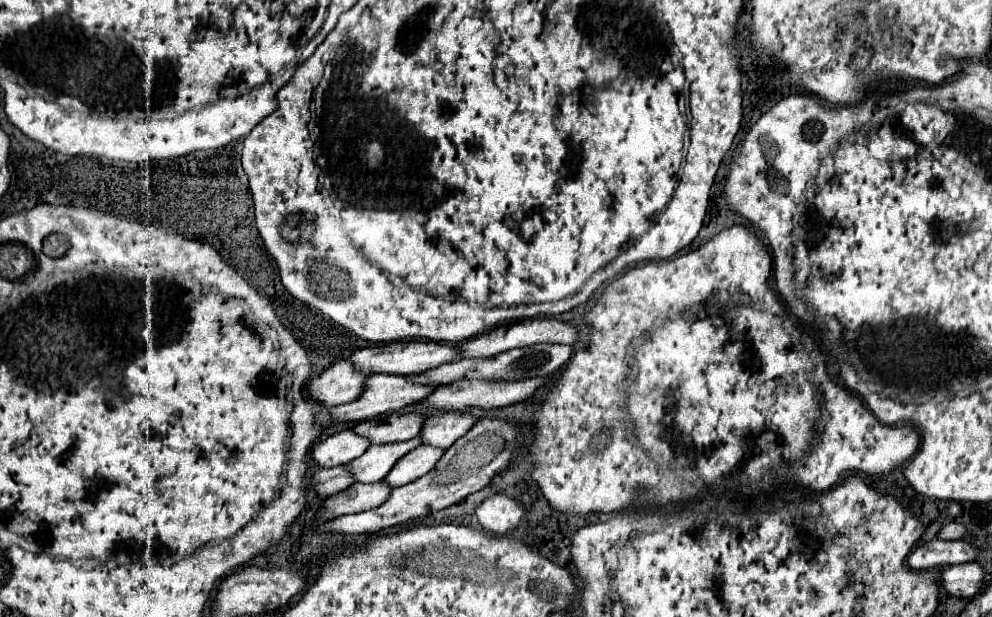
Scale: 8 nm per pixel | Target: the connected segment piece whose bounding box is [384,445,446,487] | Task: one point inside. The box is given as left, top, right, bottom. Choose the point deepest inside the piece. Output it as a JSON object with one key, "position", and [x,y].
{"position":[420,461]}

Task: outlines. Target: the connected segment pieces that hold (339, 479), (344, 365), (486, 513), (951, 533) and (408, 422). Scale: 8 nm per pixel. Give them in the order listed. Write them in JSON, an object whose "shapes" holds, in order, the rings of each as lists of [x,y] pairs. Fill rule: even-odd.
{"shapes":[[[[338,465],[338,467],[330,467],[330,469],[320,469],[314,475],[312,483],[314,483],[314,489],[318,491],[318,495],[330,497],[330,495],[336,495],[338,491],[344,491],[352,483],[356,483],[356,479],[346,465]]],[[[340,361],[326,369],[320,377],[308,381],[308,393],[314,401],[326,407],[344,405],[362,395],[362,385],[366,383],[366,379],[368,375],[356,371],[354,365],[350,365],[348,361]]],[[[492,495],[476,507],[476,517],[492,537],[504,537],[518,527],[526,507],[506,495]]],[[[948,523],[948,525],[944,525],[940,529],[938,537],[940,539],[964,539],[966,537],[966,531],[968,529],[964,525],[960,525],[960,523]]],[[[392,413],[382,419],[362,421],[354,427],[354,431],[370,443],[394,443],[394,441],[408,441],[422,431],[424,415],[420,413]]]]}

